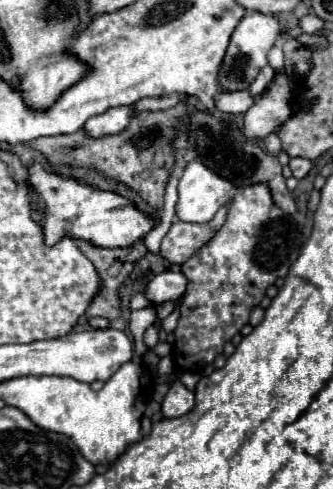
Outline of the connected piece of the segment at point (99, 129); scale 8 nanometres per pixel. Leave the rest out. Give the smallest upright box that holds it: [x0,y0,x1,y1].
[85,105,133,137]

